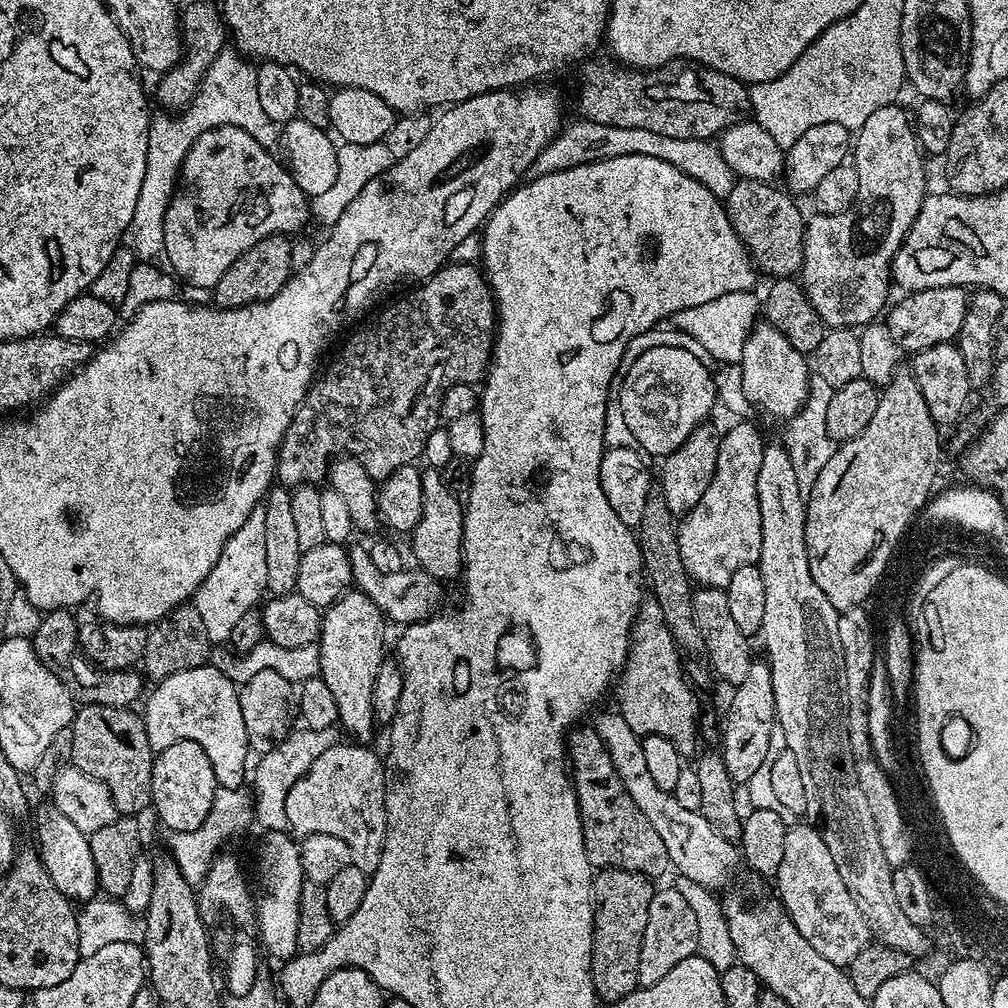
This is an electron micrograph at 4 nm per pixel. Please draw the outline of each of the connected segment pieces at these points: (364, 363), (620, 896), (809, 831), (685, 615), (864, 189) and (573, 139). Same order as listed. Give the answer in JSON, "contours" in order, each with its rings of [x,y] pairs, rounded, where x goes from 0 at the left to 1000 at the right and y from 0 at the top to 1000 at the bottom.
{"contours":[[[[445,260],[440,265],[436,266],[431,273],[424,275],[420,280],[414,281],[413,284],[414,286],[410,290],[405,290],[402,294],[395,295],[390,302],[383,303],[370,317],[362,316],[356,322],[358,325],[338,343],[337,350],[322,363],[321,370],[319,370],[319,365],[315,375],[311,376],[305,393],[299,397],[297,405],[295,405],[294,410],[291,411],[290,417],[286,421],[286,426],[282,429],[282,436],[278,438],[278,442],[274,446],[274,467],[272,472],[279,481],[316,481],[316,476],[320,472],[322,475],[323,469],[326,467],[327,457],[330,454],[340,452],[354,456],[359,462],[359,466],[363,466],[363,470],[369,473],[370,477],[380,478],[384,476],[388,468],[395,466],[400,460],[410,459],[418,451],[419,434],[426,424],[425,412],[428,409],[430,412],[431,398],[436,394],[441,382],[445,379],[471,382],[481,372],[486,359],[488,342],[490,340],[490,326],[494,320],[494,314],[492,313],[492,303],[488,287],[484,285],[484,279],[479,269],[473,263],[471,266],[468,262],[451,262],[451,260]]],[[[596,861],[588,868],[587,977],[596,993],[616,992],[633,979],[633,954],[649,884],[647,877],[644,870],[616,861]]],[[[805,819],[797,820],[782,821],[780,843],[776,843],[776,859],[772,859],[768,870],[770,881],[774,884],[772,892],[777,904],[781,905],[788,915],[792,927],[796,927],[796,931],[800,931],[800,935],[804,935],[804,938],[808,938],[808,942],[812,942],[812,946],[815,946],[815,950],[819,950],[819,954],[841,958],[852,943],[862,936],[861,917],[853,910],[853,905],[847,899],[839,879],[835,879],[835,871],[827,859],[827,851],[823,851],[823,843],[819,843],[816,828]]],[[[644,483],[641,494],[641,504],[637,506],[637,518],[630,529],[631,541],[635,543],[635,559],[637,561],[637,571],[645,586],[645,594],[653,597],[653,605],[657,605],[657,613],[669,633],[671,642],[680,648],[697,648],[698,638],[696,631],[692,629],[692,623],[687,609],[688,580],[685,572],[679,565],[679,559],[675,553],[675,547],[671,541],[671,524],[669,523],[669,512],[663,507],[659,490],[654,483]]],[[[886,101],[867,109],[863,117],[848,132],[849,135],[849,195],[837,210],[822,214],[810,212],[806,219],[797,223],[797,257],[794,260],[792,282],[797,296],[810,310],[814,322],[822,326],[845,325],[868,318],[869,313],[882,301],[883,267],[885,257],[896,241],[902,226],[908,219],[919,193],[917,167],[913,164],[914,148],[907,134],[901,115]]],[[[576,118],[575,123],[567,123],[552,132],[545,138],[540,147],[532,154],[530,160],[531,170],[536,173],[557,171],[574,163],[586,163],[588,159],[600,159],[621,153],[633,153],[645,157],[663,157],[663,137],[661,133],[648,133],[646,129],[633,129],[621,125],[597,125],[581,118]]]]}

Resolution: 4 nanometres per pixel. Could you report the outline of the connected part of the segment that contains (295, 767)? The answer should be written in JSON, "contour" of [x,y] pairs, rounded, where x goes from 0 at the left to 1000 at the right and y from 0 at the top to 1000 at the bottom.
{"contour":[[[302,720],[299,726],[290,726],[283,732],[279,738],[271,737],[265,745],[258,750],[259,754],[254,758],[254,767],[249,767],[248,778],[254,781],[254,813],[262,821],[276,821],[278,823],[283,820],[282,812],[282,796],[284,788],[292,780],[292,776],[296,776],[308,764],[308,760],[312,760],[312,752],[315,752],[315,748],[323,748],[323,744],[329,741],[331,731],[324,726],[321,720]]]}

